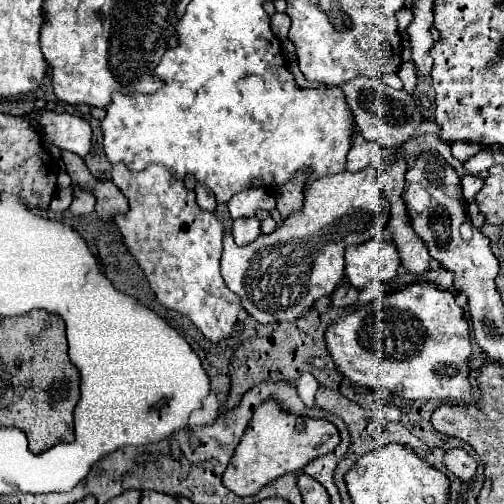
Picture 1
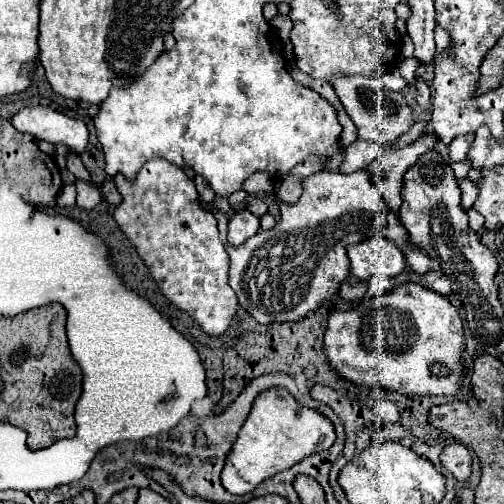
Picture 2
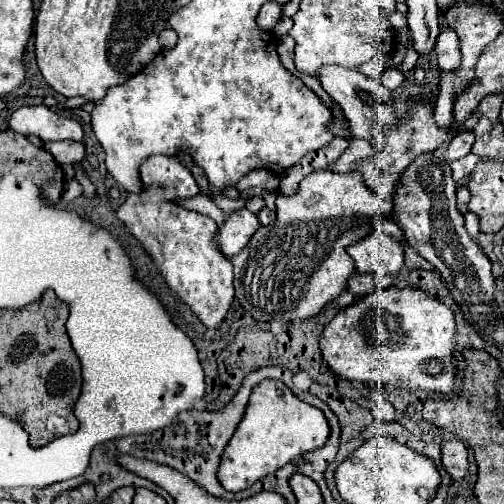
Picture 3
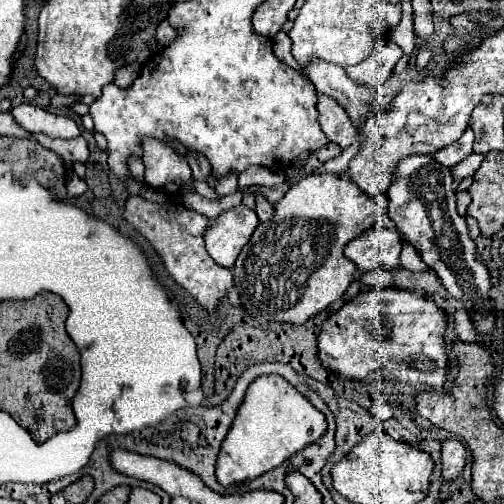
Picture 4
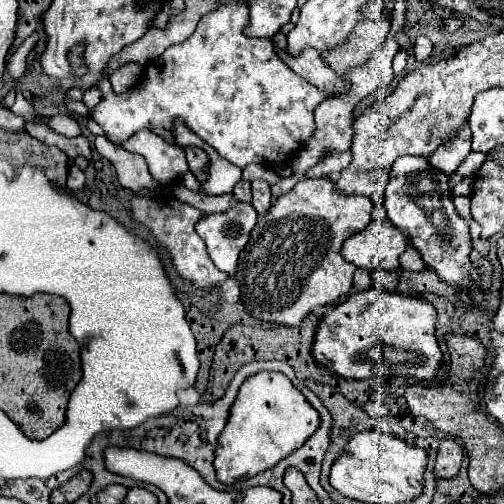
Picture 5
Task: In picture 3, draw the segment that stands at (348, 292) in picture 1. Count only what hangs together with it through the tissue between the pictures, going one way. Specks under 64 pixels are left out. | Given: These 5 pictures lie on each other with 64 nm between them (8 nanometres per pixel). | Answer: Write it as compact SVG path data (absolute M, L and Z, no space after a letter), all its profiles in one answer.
M352 274L348 280L348 290L356 296L366 296L370 290L376 290L376 280L372 274Z

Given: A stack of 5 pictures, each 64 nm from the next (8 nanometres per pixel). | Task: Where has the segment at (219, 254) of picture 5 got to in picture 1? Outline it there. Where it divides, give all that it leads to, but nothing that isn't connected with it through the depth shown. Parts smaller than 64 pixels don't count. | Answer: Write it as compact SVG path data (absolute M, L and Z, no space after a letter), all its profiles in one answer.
M254 216L234 220L234 224L232 224L232 236L238 246L250 244L258 234L260 234L260 220Z

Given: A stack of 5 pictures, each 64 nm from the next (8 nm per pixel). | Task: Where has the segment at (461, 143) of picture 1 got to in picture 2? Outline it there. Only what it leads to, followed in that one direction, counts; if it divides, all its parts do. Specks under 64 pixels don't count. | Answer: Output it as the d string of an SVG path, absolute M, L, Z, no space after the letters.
M456 136L456 140L452 140L448 146L450 160L454 160L454 162L464 160L468 156L468 148L470 148L472 140L474 140L474 136Z

